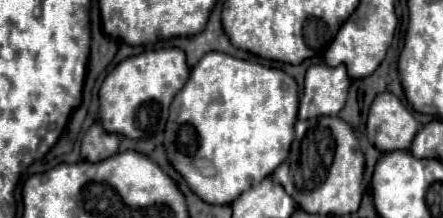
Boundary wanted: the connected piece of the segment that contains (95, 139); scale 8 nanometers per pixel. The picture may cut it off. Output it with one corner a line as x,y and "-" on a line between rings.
93,123
81,141
81,157
91,163
99,163
119,149
119,137
109,135
99,123

